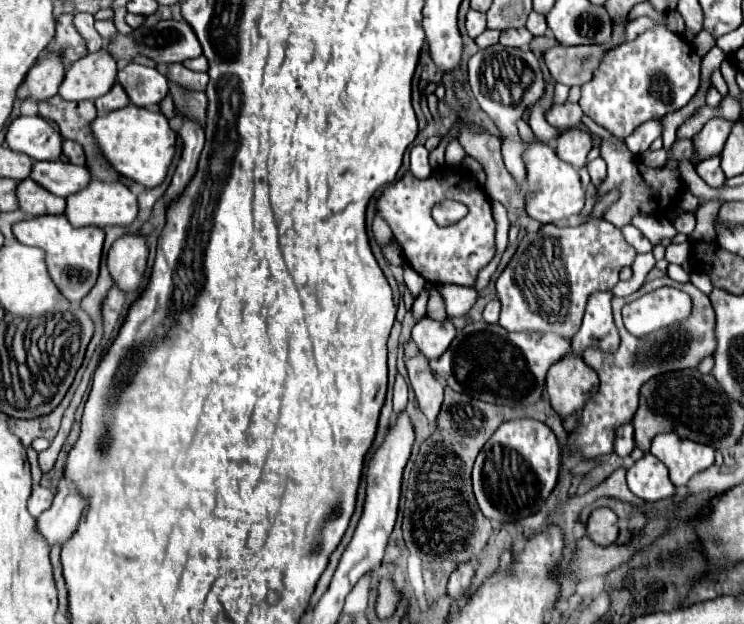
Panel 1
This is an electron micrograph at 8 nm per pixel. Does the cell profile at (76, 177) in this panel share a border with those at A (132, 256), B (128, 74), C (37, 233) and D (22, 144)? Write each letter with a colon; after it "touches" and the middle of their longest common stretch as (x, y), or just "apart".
A: apart
B: apart
C: apart
D: touches (47, 160)

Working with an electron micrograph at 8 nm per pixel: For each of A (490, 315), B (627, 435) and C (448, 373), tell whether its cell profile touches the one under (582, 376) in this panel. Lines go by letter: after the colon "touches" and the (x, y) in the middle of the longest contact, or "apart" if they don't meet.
A: apart
B: apart
C: touches (549, 367)

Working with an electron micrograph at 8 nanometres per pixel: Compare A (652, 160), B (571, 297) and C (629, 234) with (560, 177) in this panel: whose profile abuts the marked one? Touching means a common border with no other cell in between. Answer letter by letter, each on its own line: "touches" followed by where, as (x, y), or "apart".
A: apart
B: touches (551, 222)
C: apart

